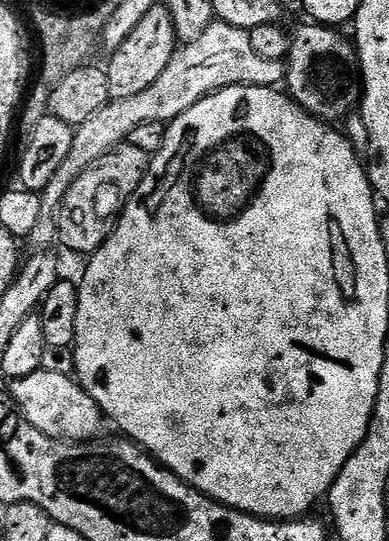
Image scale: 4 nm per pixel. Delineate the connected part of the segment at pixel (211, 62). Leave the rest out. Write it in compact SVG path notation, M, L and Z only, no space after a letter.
M215 20L204 31L204 35L200 35L200 39L185 42L175 52L174 58L168 63L168 67L164 67L164 75L160 75L160 79L156 79L156 83L152 83L152 87L148 87L148 91L140 91L140 95L132 95L128 99L120 99L119 101L112 99L104 107L100 107L100 111L96 111L96 115L92 115L92 119L88 119L84 124L75 128L72 148L68 150L68 156L65 157L64 163L60 163L60 168L56 171L56 175L52 175L48 187L43 189L40 194L42 198L42 214L40 215L40 223L36 223L36 227L32 227L28 238L29 244L34 244L34 247L50 247L53 246L50 244L55 244L58 227L54 216L62 207L62 200L64 195L68 193L68 187L72 187L75 179L89 165L96 163L96 159L100 159L108 151L112 151L117 145L121 145L129 139L132 131L136 131L136 127L140 127L140 123L160 123L161 121L169 123L175 121L181 118L182 114L189 113L194 105L199 105L211 93L218 93L222 89L229 89L233 85L278 87L285 82L285 79L285 64L280 61L273 61L272 59L264 59L264 55L258 55L252 47L252 39L247 30L237 29L228 23Z

